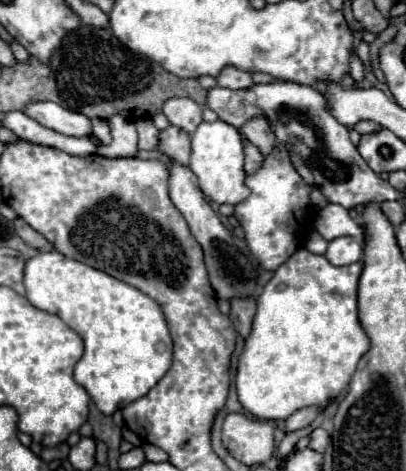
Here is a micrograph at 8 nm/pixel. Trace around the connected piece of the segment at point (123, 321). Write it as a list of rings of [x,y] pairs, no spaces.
[[[57,251],[37,253],[27,261],[25,289],[27,299],[33,307],[59,315],[85,341],[85,353],[75,365],[75,381],[85,387],[103,415],[113,415],[117,409],[123,409],[125,405],[143,397],[169,371],[173,341],[165,317],[161,313],[161,307],[151,297],[145,297],[145,293],[139,289],[133,289],[131,285],[125,285],[123,281],[117,281],[115,277],[109,277],[107,273],[101,273],[85,263],[73,261]]]

